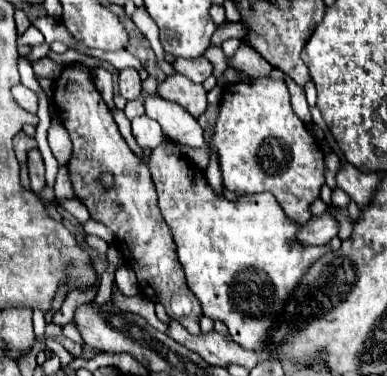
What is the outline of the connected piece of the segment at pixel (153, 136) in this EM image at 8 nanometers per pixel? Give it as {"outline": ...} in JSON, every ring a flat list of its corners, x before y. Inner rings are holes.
{"outline":[[138,116,132,120,132,136,142,150,146,150,146,148,152,150,162,142,164,132,156,120,152,120,148,116]]}

